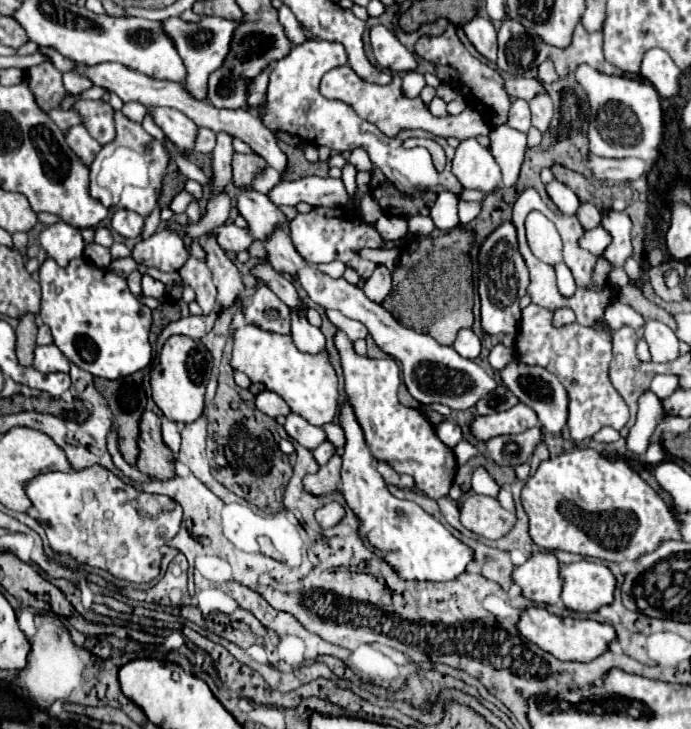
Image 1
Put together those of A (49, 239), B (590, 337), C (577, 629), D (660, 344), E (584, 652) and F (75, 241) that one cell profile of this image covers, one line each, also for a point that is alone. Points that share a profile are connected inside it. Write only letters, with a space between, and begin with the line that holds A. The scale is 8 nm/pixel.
A F
B
C E
D

